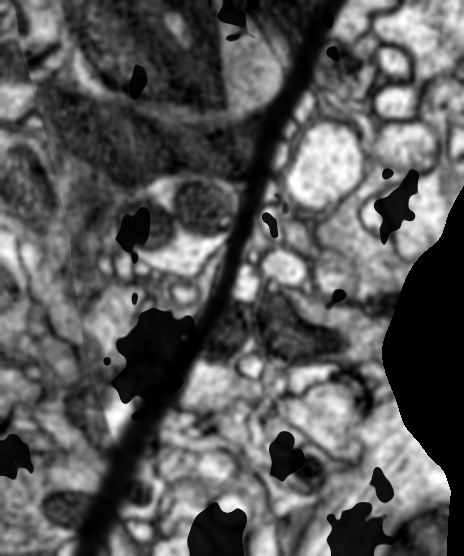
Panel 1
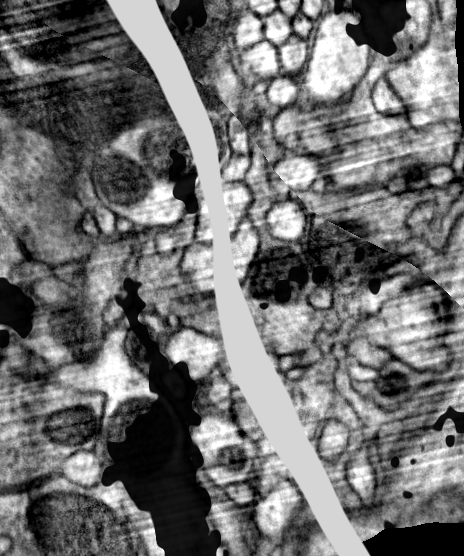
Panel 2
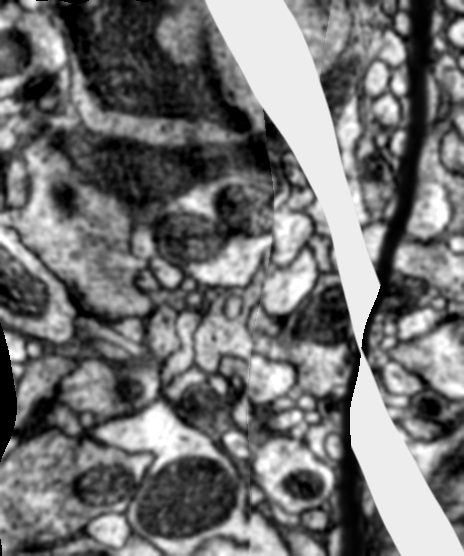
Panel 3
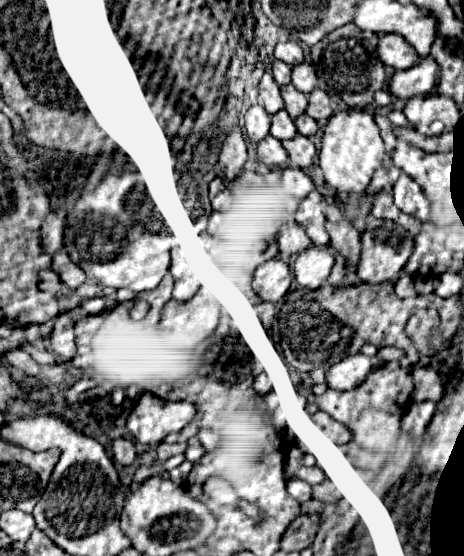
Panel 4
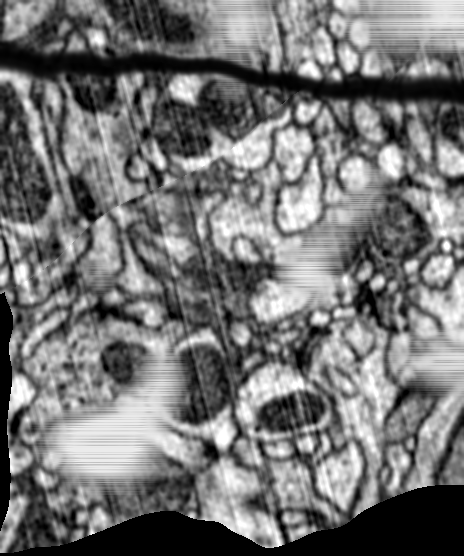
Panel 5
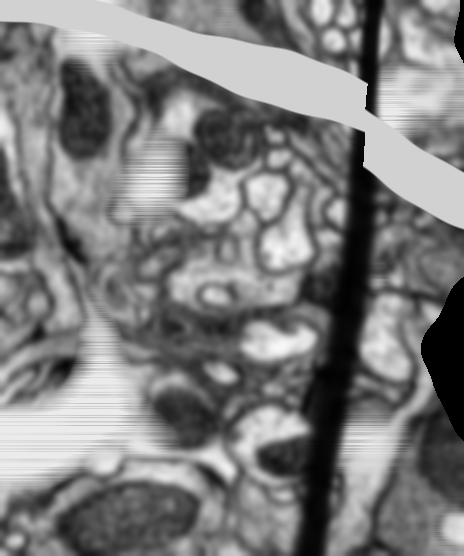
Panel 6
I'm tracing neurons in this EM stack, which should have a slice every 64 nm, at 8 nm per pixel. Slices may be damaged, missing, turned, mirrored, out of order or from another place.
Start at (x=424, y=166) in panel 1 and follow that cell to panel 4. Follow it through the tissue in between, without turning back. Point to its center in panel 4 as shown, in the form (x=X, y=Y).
(x=434, y=115)

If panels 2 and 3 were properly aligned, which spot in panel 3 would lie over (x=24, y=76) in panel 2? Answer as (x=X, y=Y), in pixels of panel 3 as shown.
(x=94, y=125)

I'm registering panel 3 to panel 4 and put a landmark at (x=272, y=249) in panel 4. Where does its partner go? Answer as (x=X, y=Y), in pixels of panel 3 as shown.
(x=376, y=210)

